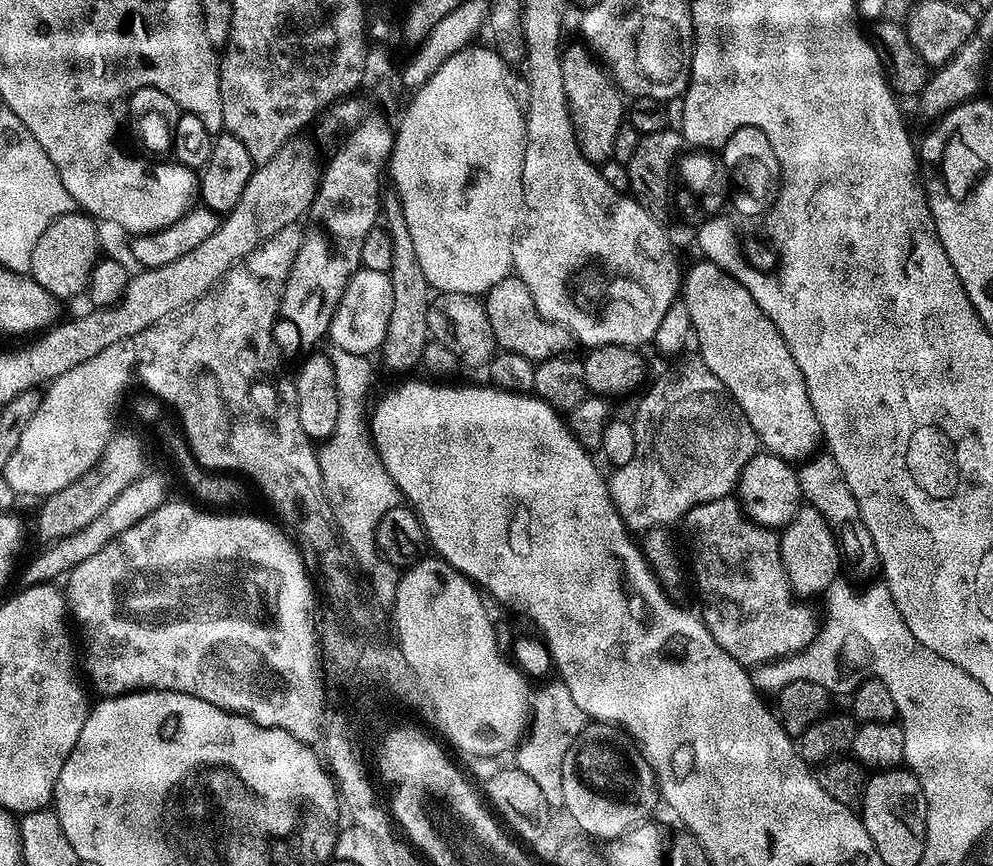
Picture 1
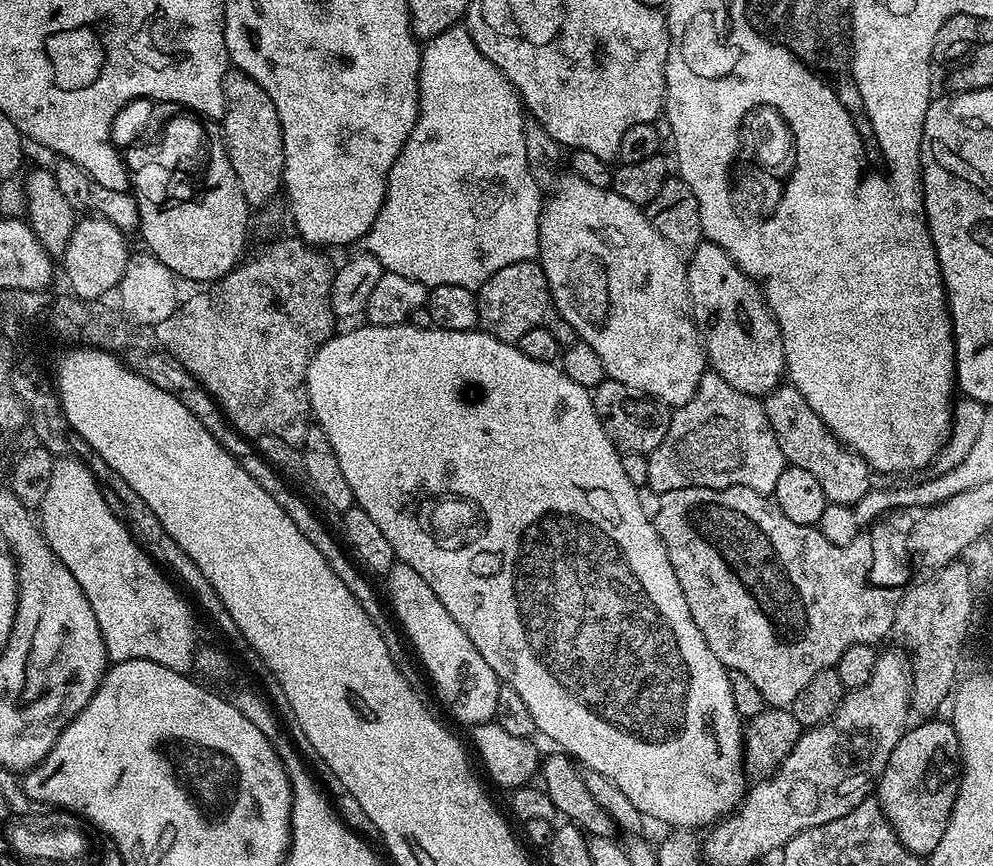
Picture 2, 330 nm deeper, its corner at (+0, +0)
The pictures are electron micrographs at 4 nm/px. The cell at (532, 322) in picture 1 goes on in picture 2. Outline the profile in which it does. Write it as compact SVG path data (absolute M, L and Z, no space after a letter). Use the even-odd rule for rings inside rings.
M536 260L510 262L510 266L502 266L498 274L490 274L490 278L486 278L484 285L476 292L476 301L479 327L507 344L516 344L522 334L541 327L548 308L550 312L546 274Z

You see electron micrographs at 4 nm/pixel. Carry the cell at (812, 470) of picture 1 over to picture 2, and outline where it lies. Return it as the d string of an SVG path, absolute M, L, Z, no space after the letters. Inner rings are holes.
M782 382L767 396L763 397L764 409L770 418L770 426L782 446L785 461L793 468L810 470L822 485L822 490L830 504L850 504L855 506L873 487L873 473L863 456L852 448L847 448L831 430L810 410L810 402L791 382Z

